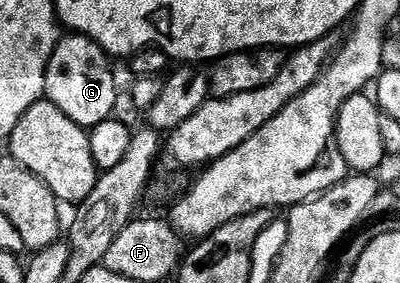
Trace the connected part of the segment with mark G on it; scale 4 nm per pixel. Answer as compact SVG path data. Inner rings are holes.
M65 35L58 41L51 59L50 67L63 67L65 87L71 93L53 93L47 99L67 115L76 125L88 131L93 126L110 120L114 116L113 108L117 105L117 77L113 74L114 62L99 43L89 37Z

